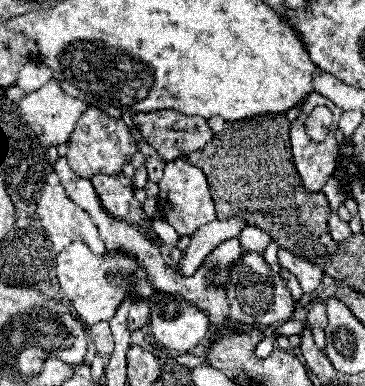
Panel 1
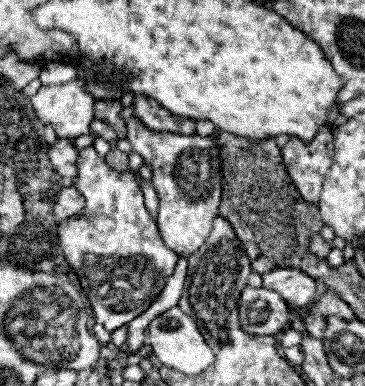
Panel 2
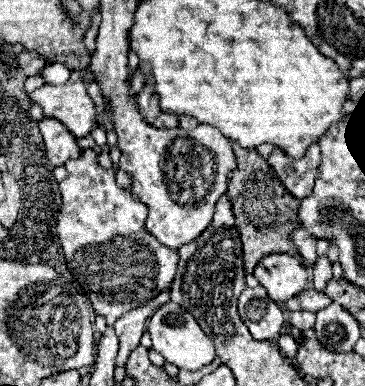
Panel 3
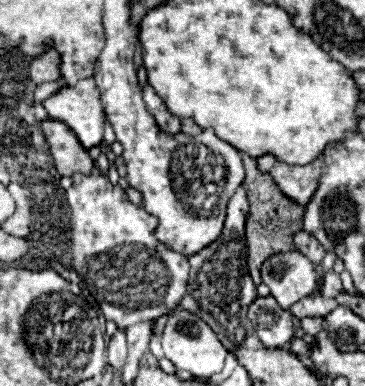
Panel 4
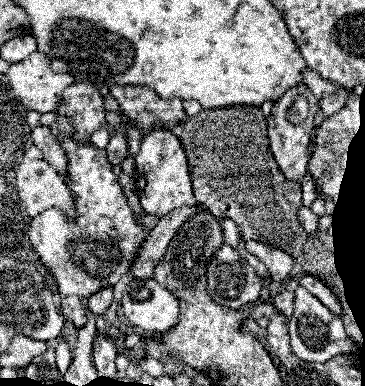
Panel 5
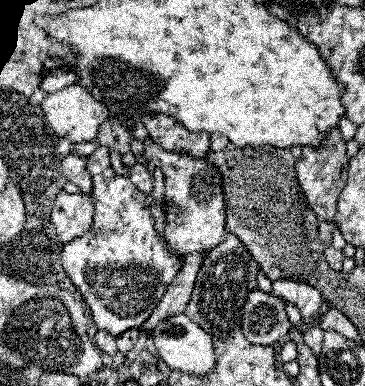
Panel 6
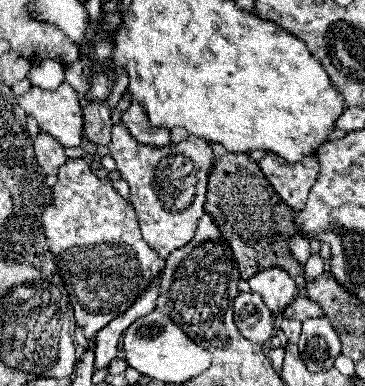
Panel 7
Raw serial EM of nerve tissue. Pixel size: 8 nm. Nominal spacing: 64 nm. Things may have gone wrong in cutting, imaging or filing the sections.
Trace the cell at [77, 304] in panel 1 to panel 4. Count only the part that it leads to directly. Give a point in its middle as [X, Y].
[115, 250]

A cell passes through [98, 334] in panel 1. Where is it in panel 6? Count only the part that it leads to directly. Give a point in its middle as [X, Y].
[107, 344]

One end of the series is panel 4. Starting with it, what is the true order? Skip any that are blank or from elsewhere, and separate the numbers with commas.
4, 3, 7, 2, 6, 5, 1

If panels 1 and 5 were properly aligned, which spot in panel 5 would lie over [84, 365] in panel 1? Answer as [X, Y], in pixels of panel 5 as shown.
[49, 339]

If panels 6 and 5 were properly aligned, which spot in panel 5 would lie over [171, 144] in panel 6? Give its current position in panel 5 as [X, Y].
[141, 109]

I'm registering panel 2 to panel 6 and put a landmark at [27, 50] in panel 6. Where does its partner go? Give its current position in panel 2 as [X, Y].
[15, 43]

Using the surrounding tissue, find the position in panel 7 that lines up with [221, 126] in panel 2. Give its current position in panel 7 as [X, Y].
[196, 132]

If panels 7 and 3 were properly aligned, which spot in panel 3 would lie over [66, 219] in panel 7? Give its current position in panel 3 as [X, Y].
[72, 219]

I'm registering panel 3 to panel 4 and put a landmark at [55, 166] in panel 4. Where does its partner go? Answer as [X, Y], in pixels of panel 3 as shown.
[50, 156]

